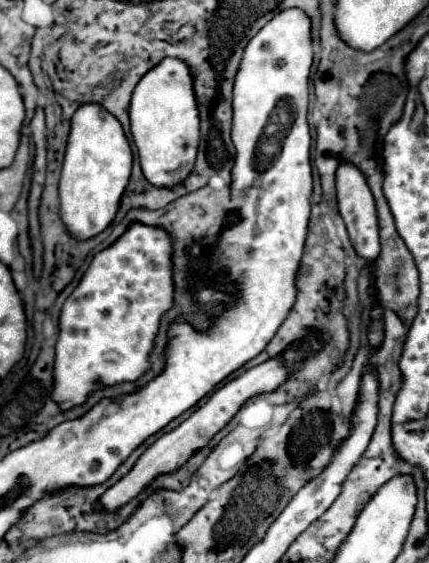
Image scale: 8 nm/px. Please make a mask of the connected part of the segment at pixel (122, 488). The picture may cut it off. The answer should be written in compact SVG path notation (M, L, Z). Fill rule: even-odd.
M271 358L271 362L263 362L243 372L239 378L217 388L201 408L197 408L177 428L157 438L143 452L143 458L139 458L139 462L135 462L135 466L119 482L115 482L115 486L111 486L107 494L103 494L103 506L107 506L107 510L119 510L119 506L125 506L127 502L131 502L131 498L137 498L159 474L171 474L171 470L179 470L179 466L183 466L183 462L187 462L187 458L191 458L195 450L201 450L203 446L207 446L213 440L213 436L229 424L229 420L239 412L239 408L249 398L259 396L259 394L269 394L271 390L277 390L279 386L283 386L283 382L287 382L287 366L279 366L279 362Z

